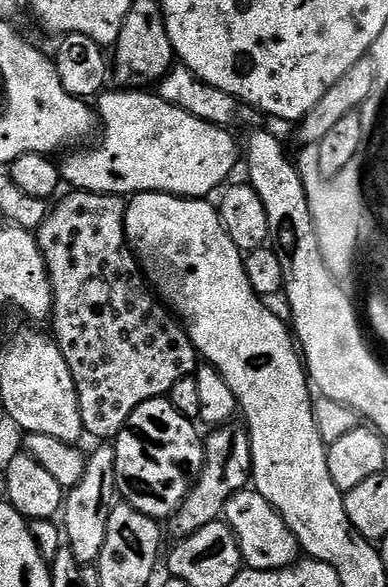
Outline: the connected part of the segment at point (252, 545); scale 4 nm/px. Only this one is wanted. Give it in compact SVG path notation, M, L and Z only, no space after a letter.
M256 489L235 493L231 501L227 501L223 519L235 533L244 566L248 570L278 571L298 562L297 538L291 533L281 514Z

